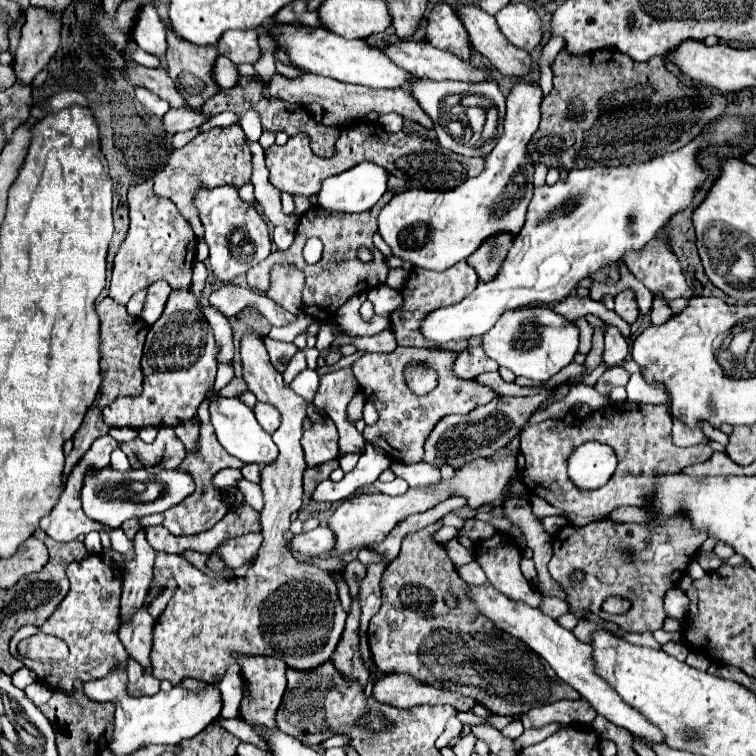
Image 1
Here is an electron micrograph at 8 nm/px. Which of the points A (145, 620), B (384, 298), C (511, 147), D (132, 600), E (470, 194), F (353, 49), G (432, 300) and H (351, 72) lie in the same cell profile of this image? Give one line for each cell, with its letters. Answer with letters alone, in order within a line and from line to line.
A
B
C E
D
F H
G

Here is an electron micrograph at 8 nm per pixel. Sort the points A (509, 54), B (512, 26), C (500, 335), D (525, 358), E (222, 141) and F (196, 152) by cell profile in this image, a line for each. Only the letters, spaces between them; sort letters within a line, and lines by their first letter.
A
B
C D
E F

